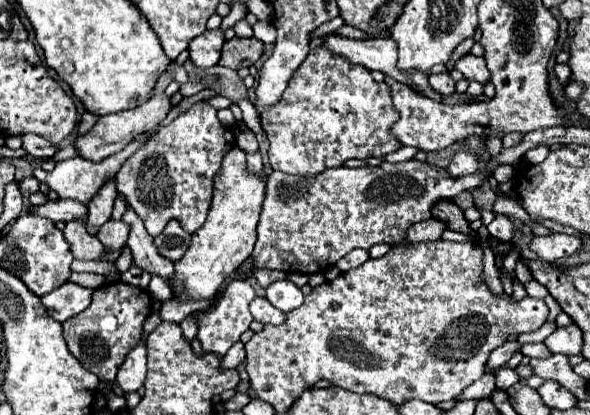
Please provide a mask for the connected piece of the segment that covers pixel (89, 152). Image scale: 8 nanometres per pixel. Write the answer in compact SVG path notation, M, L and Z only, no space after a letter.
M156 94L152 96L148 102L140 104L138 108L134 110L124 110L124 112L114 112L114 114L106 114L106 116L100 116L98 122L92 126L90 132L82 134L82 136L76 136L74 138L74 146L76 146L76 152L78 156L86 158L86 160L94 160L94 162L100 162L112 154L118 154L120 150L124 150L138 134L142 132L148 132L152 130L156 124L160 124L166 114L170 110L170 98L166 98L166 94Z

